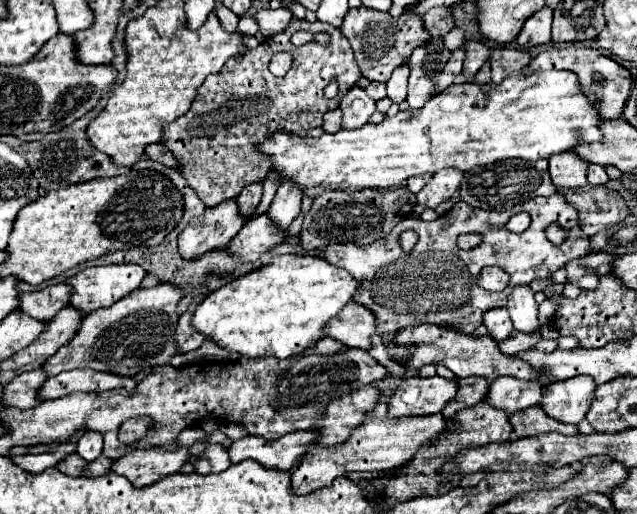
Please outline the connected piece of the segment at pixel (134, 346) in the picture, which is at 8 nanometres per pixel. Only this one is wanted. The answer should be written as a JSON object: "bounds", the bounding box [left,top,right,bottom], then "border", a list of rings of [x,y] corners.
{"bounds":[43,282,183,376],"border":[[[163,282],[151,288],[137,288],[113,306],[91,312],[85,316],[75,338],[49,358],[43,366],[45,372],[57,376],[63,370],[93,368],[121,376],[135,376],[147,368],[169,364],[179,352],[175,350],[175,326],[179,322],[177,304],[181,298],[183,294],[179,294],[179,286]]]}

